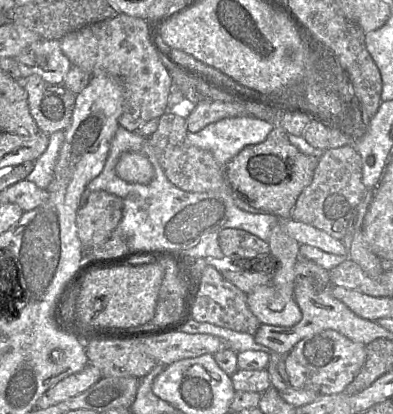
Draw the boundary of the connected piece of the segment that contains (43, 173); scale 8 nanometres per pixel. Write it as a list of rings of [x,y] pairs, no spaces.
[[[57,131],[49,135],[46,150],[34,161],[34,168],[26,177],[41,189],[46,189],[52,181],[54,167],[64,142],[64,133],[64,131]]]

